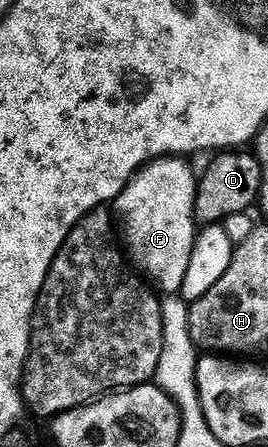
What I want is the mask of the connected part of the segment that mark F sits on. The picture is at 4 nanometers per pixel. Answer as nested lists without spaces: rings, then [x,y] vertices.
[[[182,158],[151,160],[112,204],[113,215],[121,224],[121,235],[122,232],[126,235],[125,247],[128,252],[130,247],[133,267],[143,277],[149,278],[153,287],[162,294],[181,293],[194,249],[194,199],[198,193],[198,180],[196,172],[194,176],[186,164],[189,163]]]

